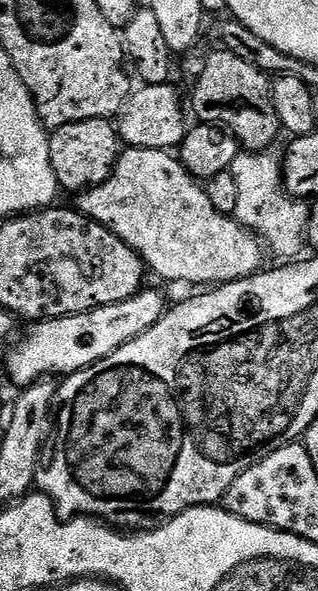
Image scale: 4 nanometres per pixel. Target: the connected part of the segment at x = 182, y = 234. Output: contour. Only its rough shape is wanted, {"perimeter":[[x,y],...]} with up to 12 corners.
{"perimeter":[[129,148],[78,211],[164,280],[265,267],[171,151]]}

